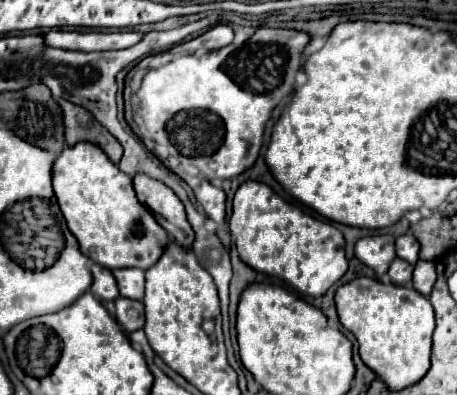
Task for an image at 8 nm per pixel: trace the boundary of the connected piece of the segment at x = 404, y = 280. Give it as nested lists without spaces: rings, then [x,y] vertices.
[[[393,259],[387,275],[389,275],[389,281],[395,283],[395,285],[409,285],[411,283],[411,273],[413,273],[413,265],[403,261],[403,259]]]

